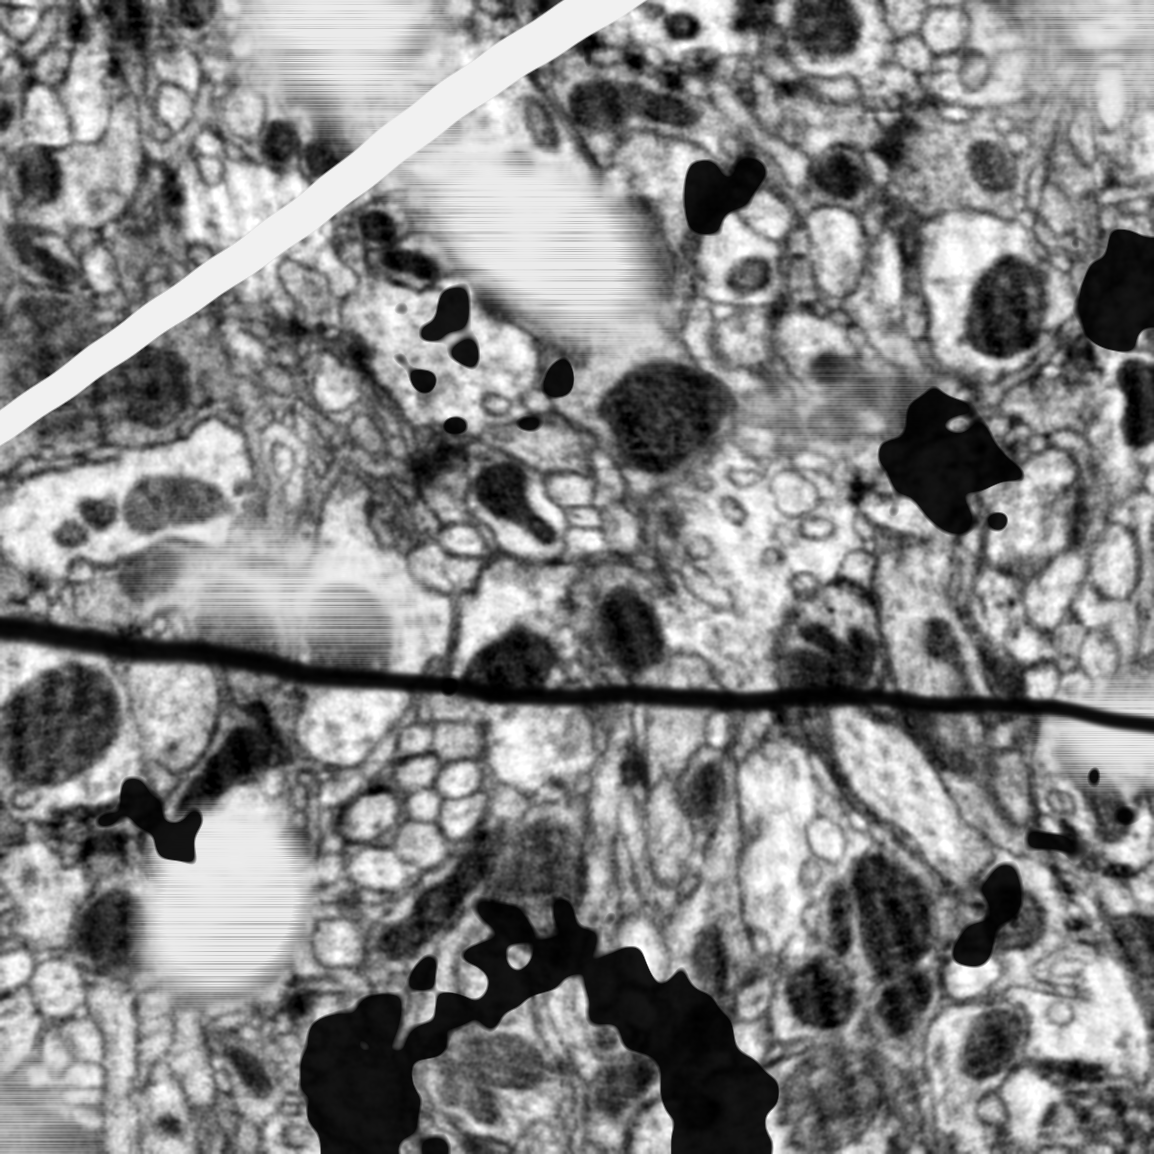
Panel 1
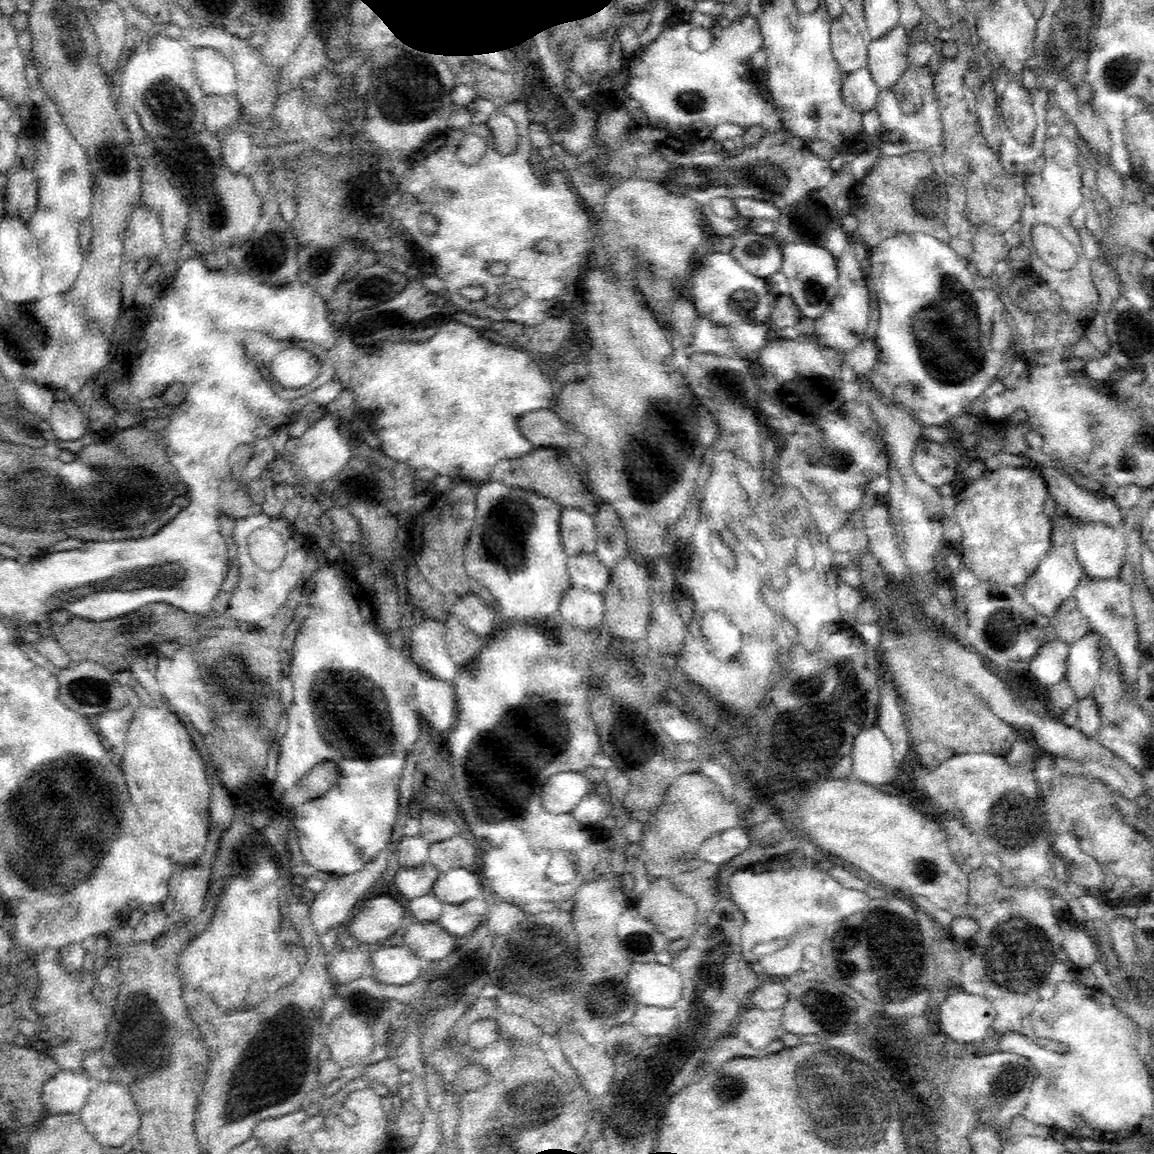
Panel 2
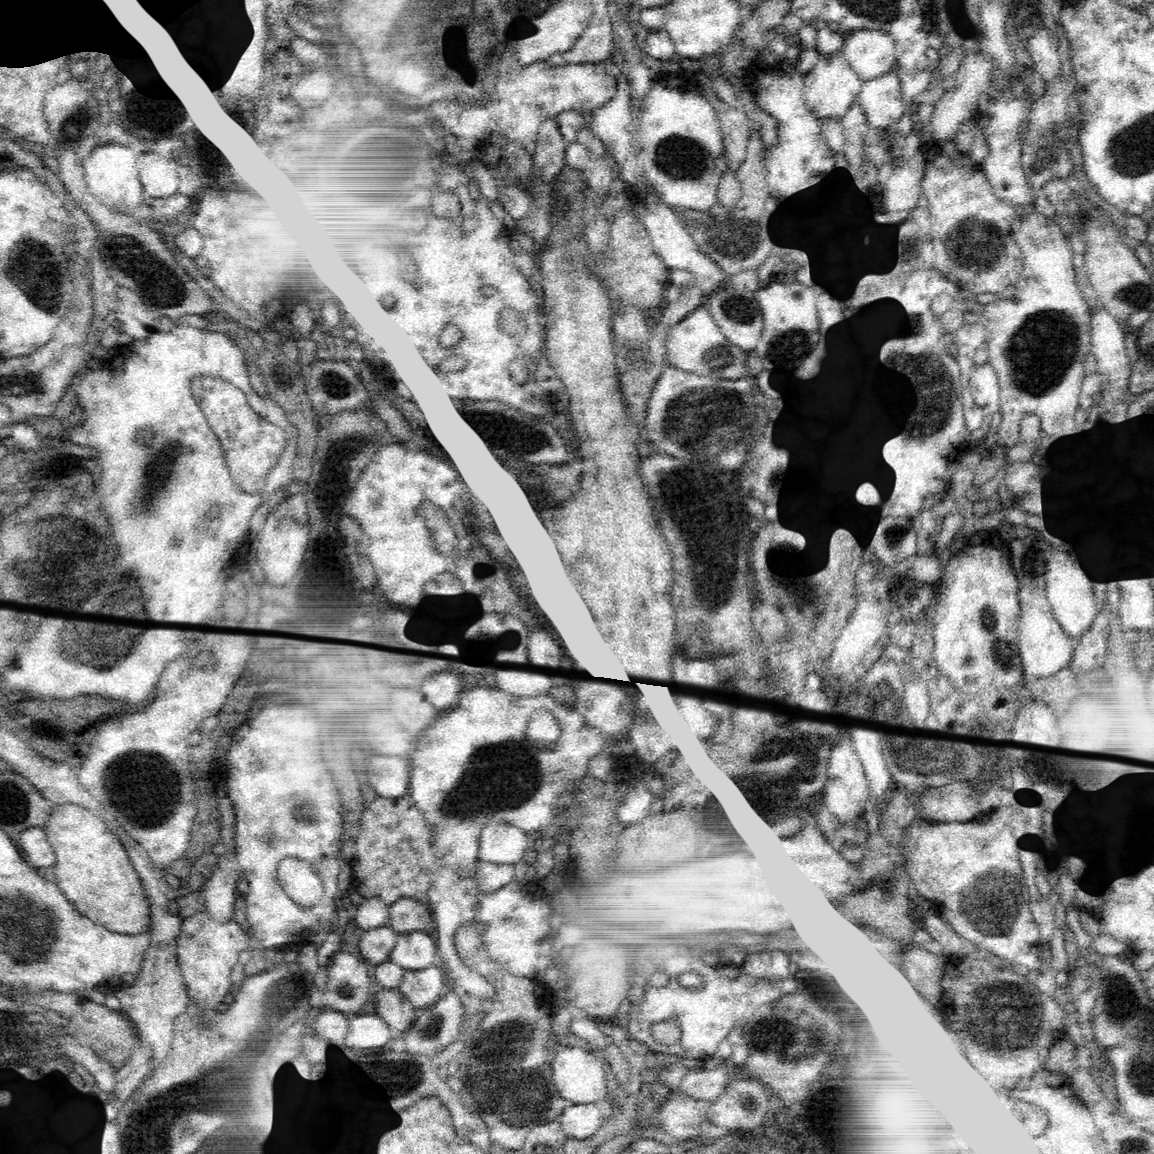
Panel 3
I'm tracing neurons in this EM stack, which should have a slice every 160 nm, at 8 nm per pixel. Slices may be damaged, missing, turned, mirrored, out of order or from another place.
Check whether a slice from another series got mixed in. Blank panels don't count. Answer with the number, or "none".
none

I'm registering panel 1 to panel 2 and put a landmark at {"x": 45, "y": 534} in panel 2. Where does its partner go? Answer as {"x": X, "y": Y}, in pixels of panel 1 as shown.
{"x": 78, "y": 431}

